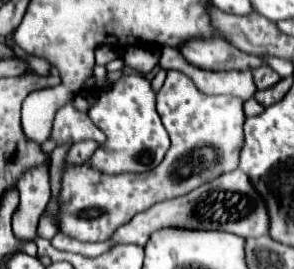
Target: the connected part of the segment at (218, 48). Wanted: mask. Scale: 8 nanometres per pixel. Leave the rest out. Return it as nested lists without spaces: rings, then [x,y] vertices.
[[[194,39],[182,45],[180,53],[196,67],[210,71],[224,69],[256,69],[266,65],[264,59],[242,53],[234,45],[220,39]]]

